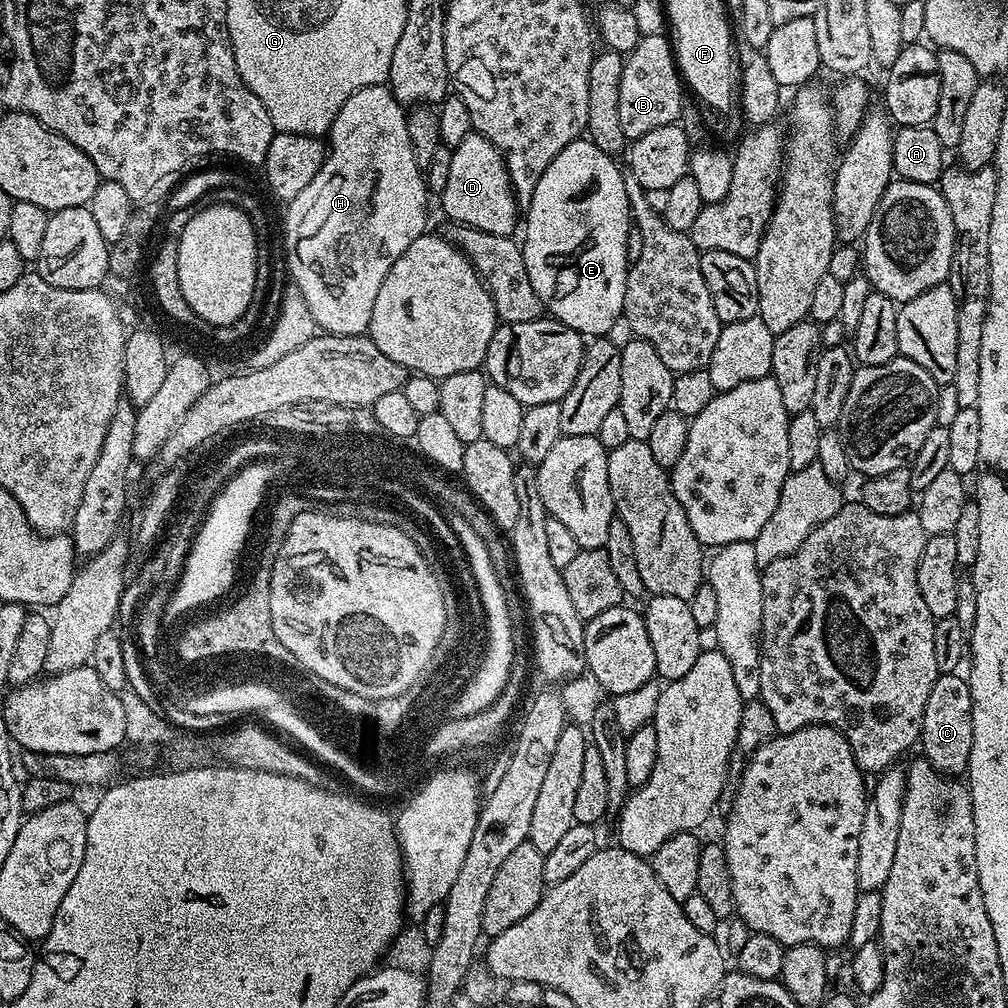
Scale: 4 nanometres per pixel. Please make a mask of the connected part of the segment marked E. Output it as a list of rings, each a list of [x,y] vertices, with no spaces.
[[[581,138],[570,142],[570,146],[566,146],[558,154],[558,158],[554,158],[554,162],[550,162],[550,166],[546,166],[546,174],[542,174],[542,178],[538,178],[538,186],[534,186],[534,198],[530,198],[530,206],[526,210],[528,221],[523,221],[522,232],[524,228],[524,240],[522,239],[522,247],[524,250],[524,261],[526,262],[526,274],[530,274],[530,282],[534,286],[534,294],[538,294],[538,298],[544,304],[544,311],[553,320],[561,320],[566,326],[570,326],[575,332],[580,333],[585,338],[604,338],[609,335],[608,332],[616,324],[616,319],[621,319],[624,311],[623,299],[626,298],[626,282],[628,269],[630,267],[626,258],[626,234],[630,227],[629,206],[627,202],[626,189],[623,185],[623,174],[621,165],[616,165],[617,161],[611,156],[607,156],[602,150],[598,150],[598,146],[594,146],[592,141],[587,138]]]

